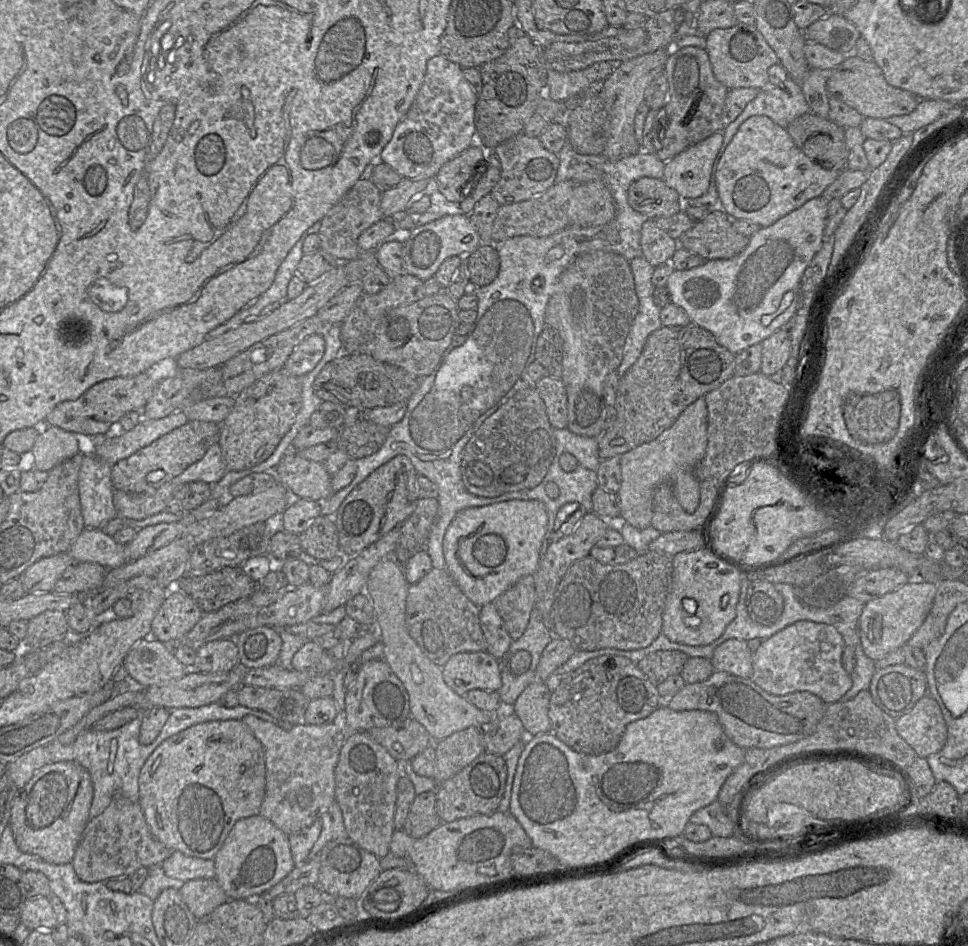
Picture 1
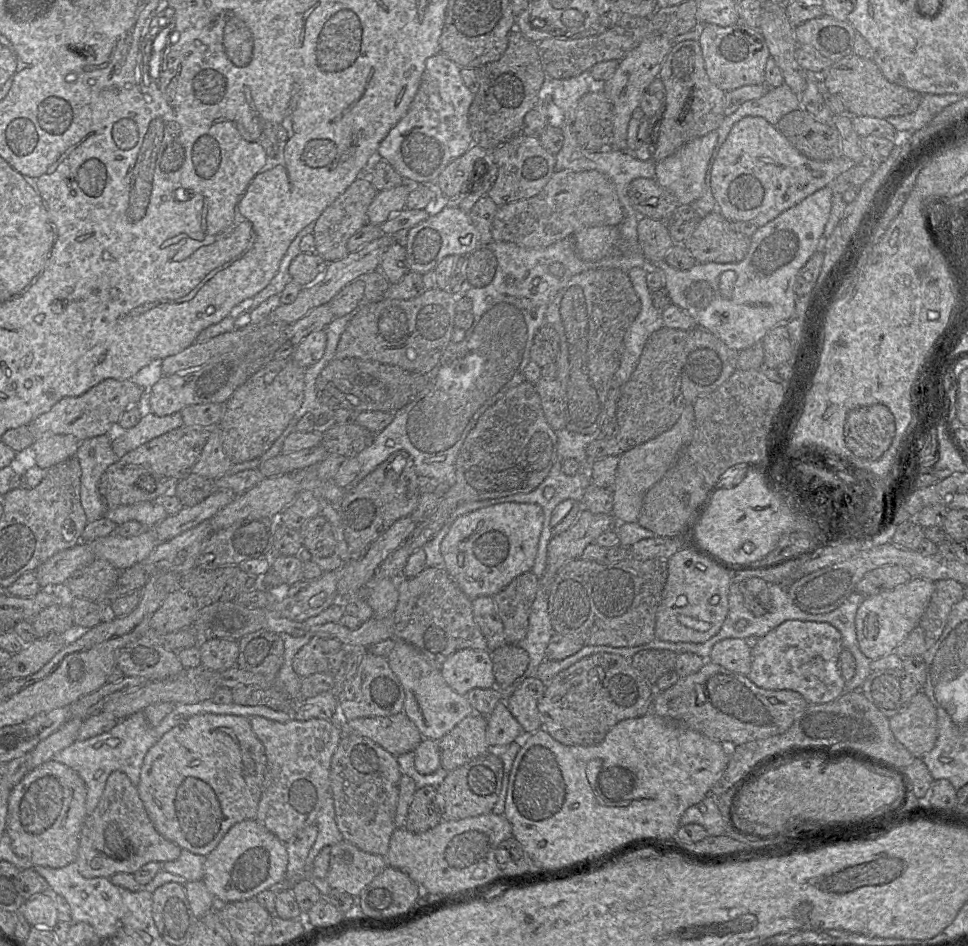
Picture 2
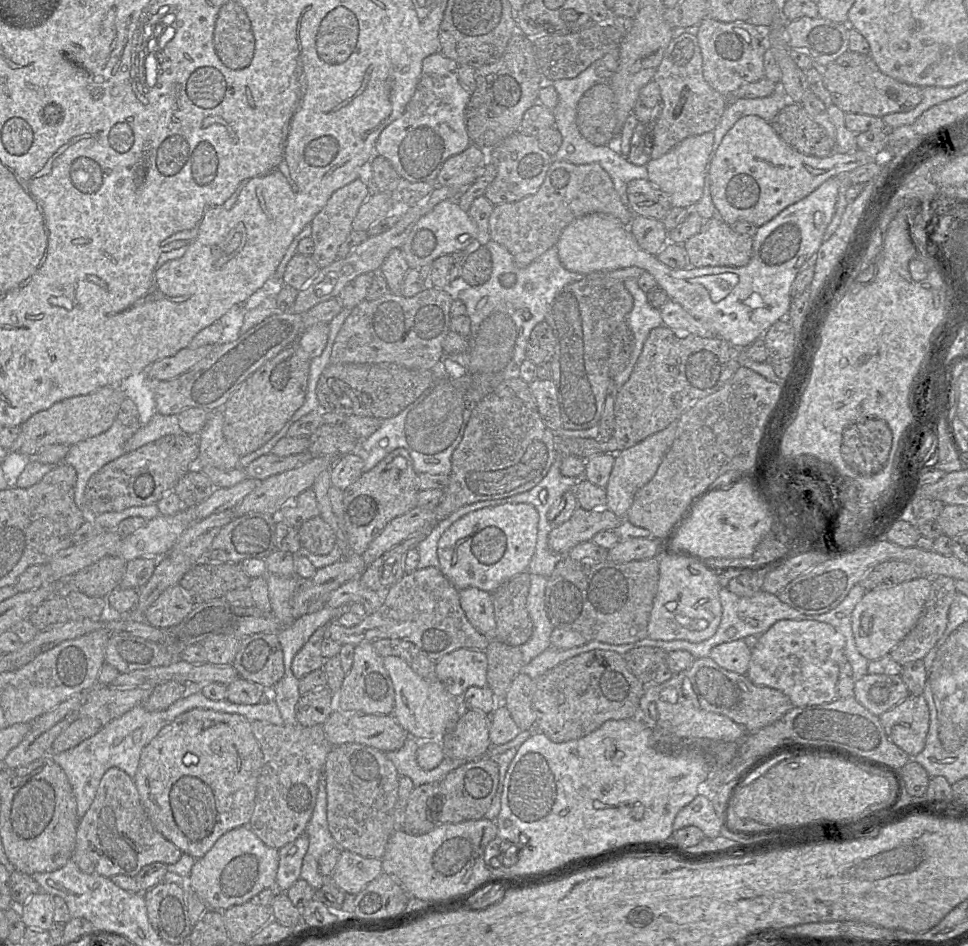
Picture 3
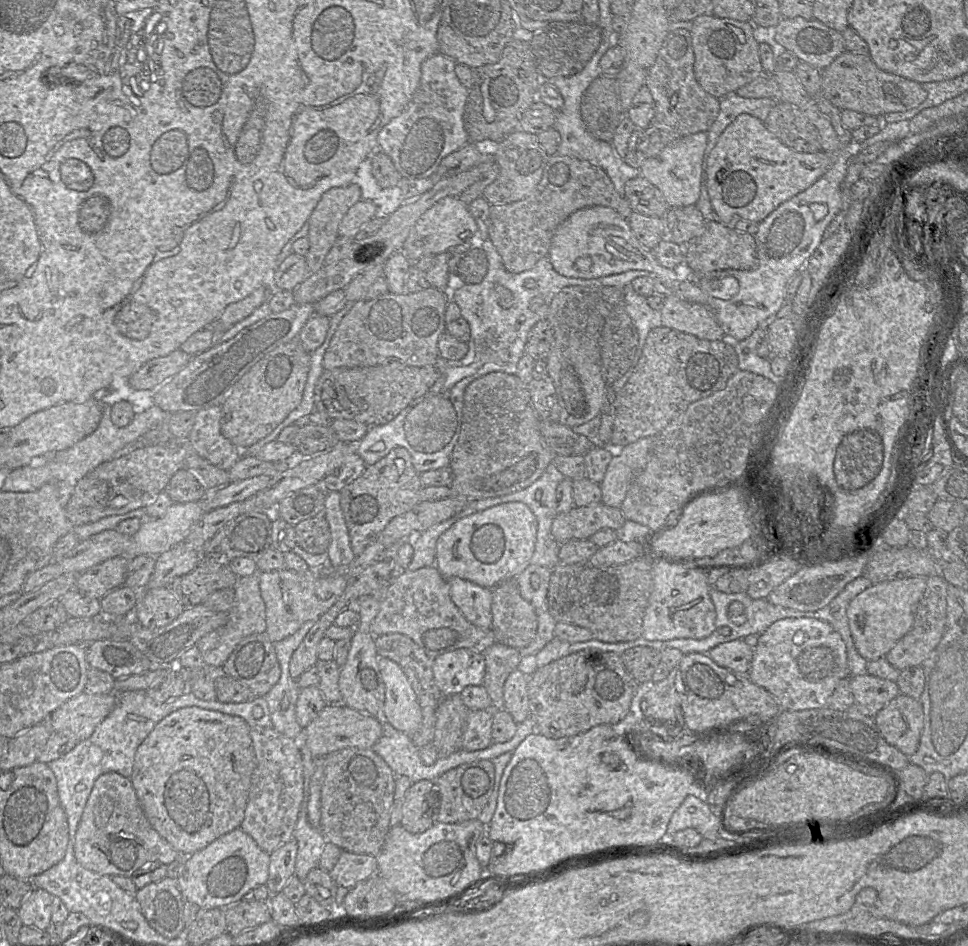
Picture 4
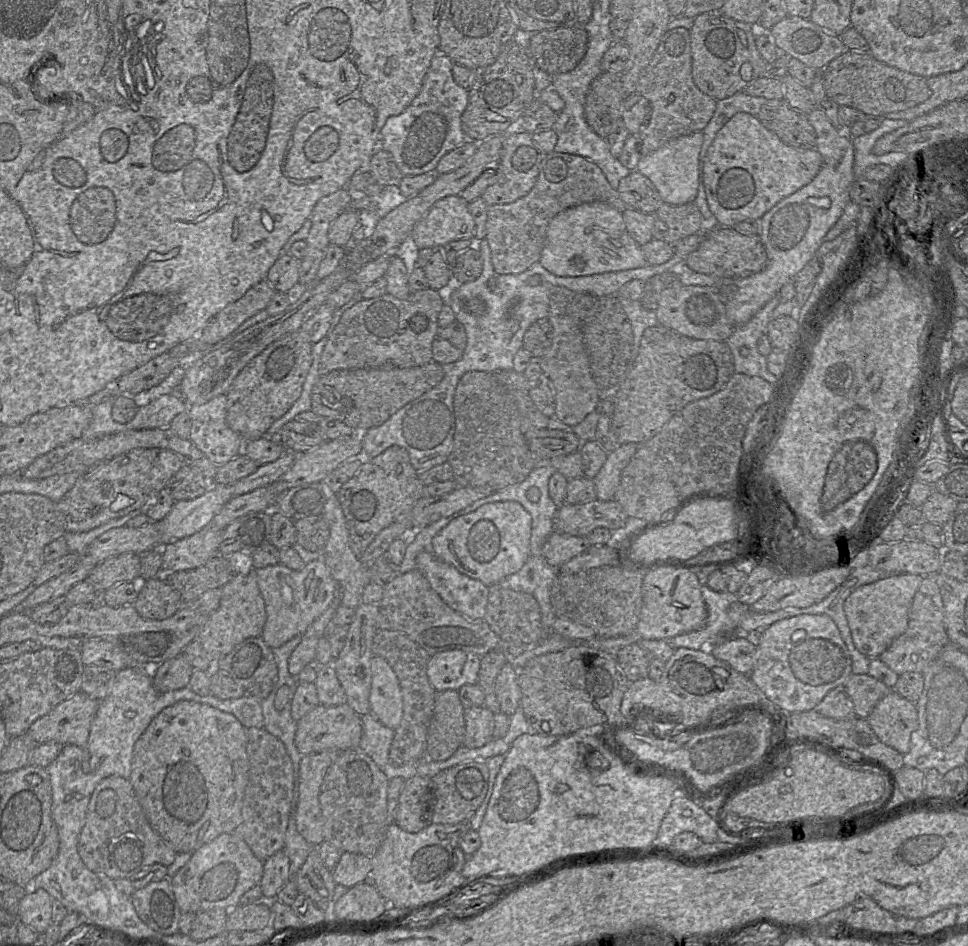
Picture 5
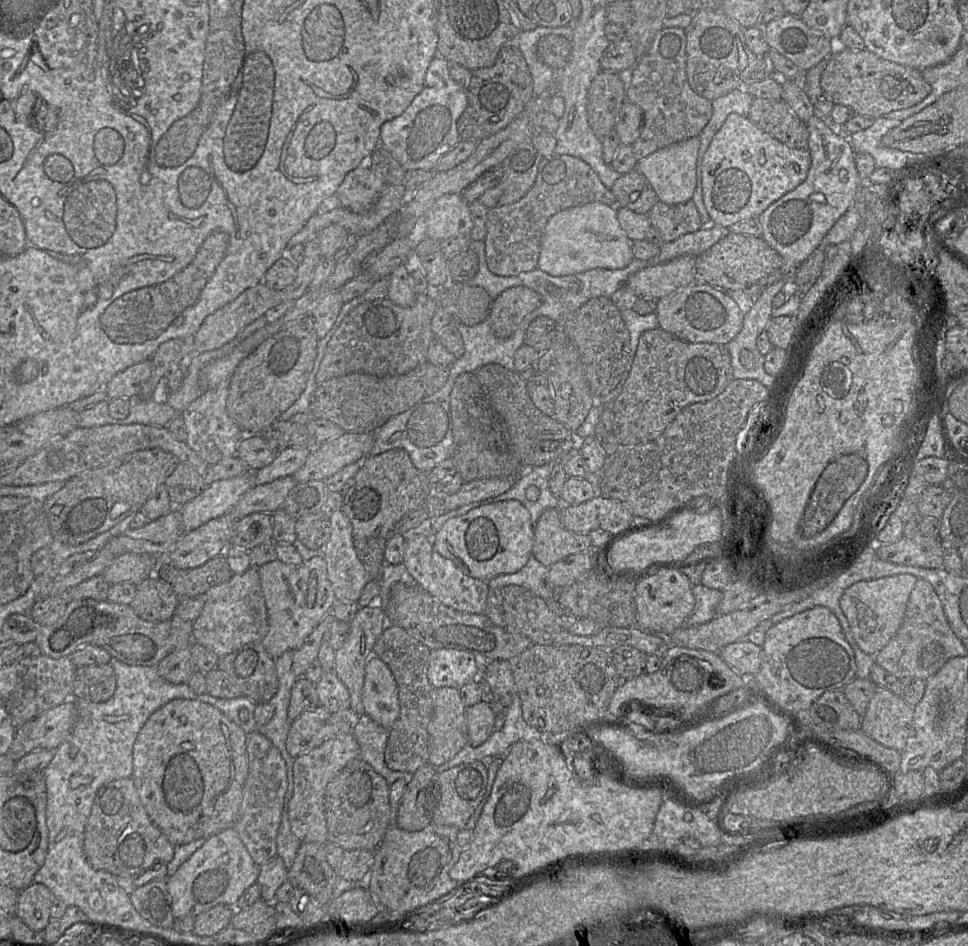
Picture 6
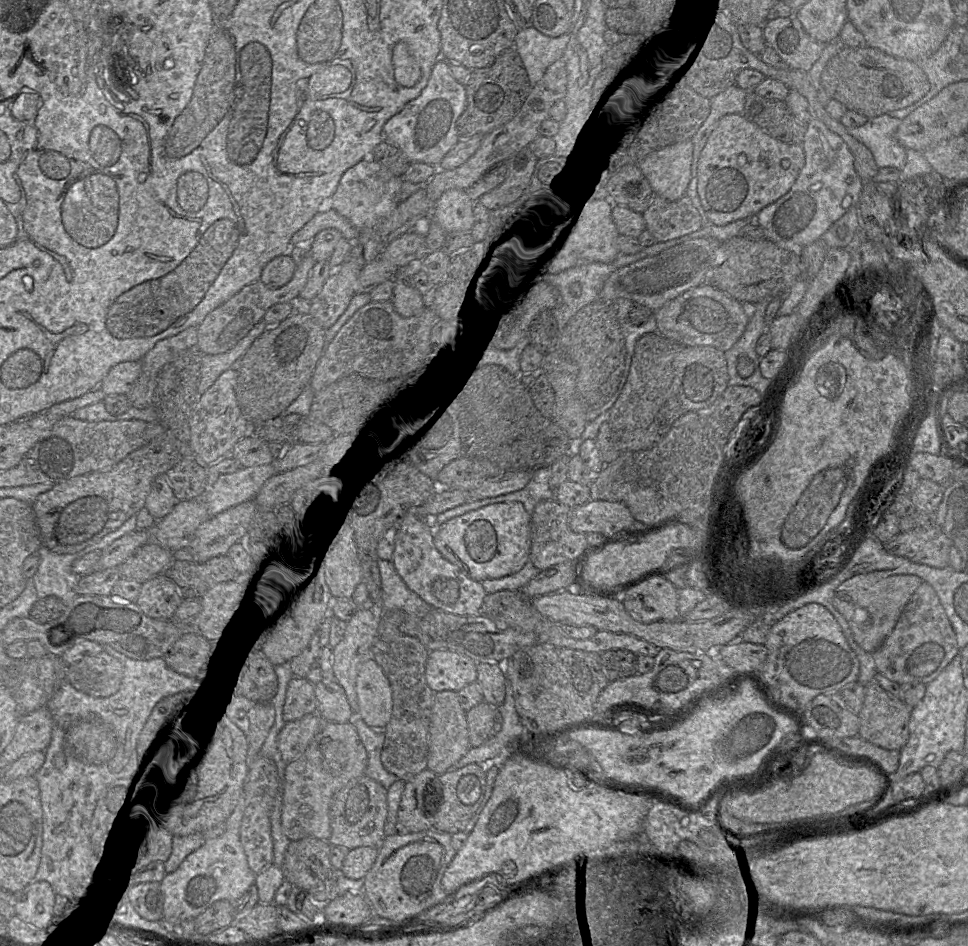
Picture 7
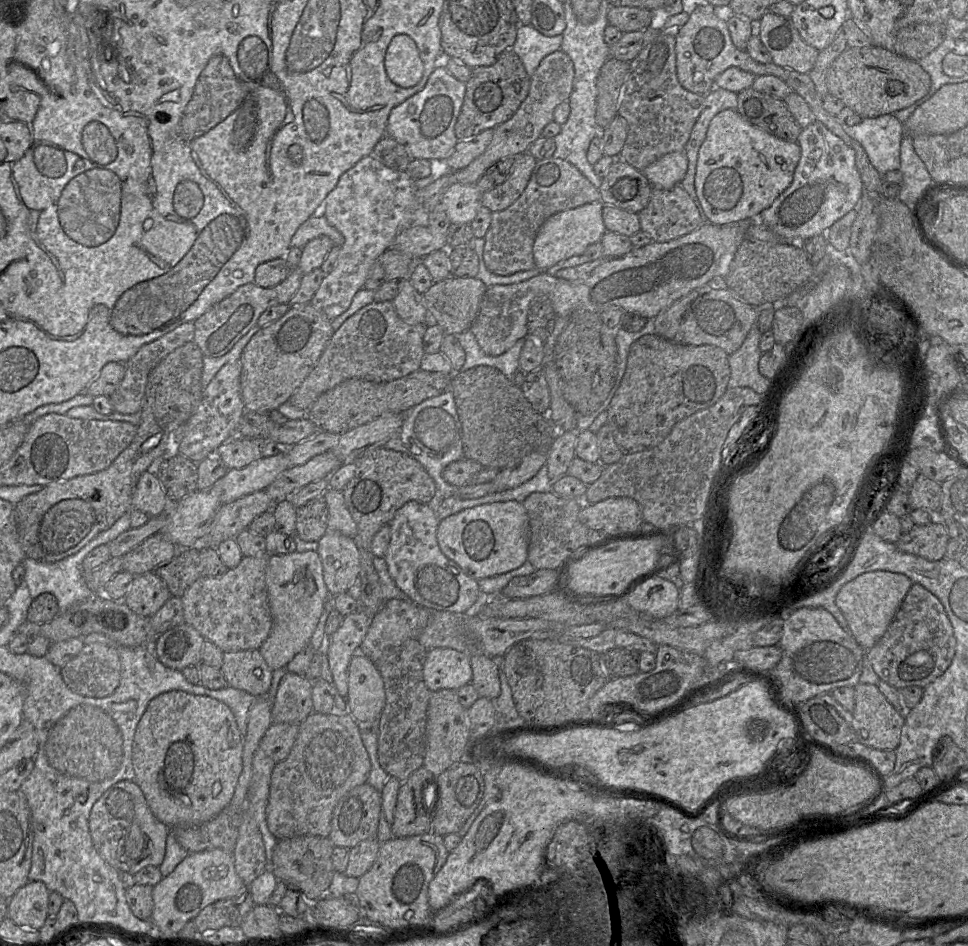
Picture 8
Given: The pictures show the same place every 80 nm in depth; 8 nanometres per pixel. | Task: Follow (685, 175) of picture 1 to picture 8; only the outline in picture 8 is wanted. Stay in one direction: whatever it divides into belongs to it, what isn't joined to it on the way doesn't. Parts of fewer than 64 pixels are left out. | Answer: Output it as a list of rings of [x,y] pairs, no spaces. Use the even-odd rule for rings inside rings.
[[[677,151],[662,156],[647,166],[642,173],[653,188],[671,190],[684,179],[687,165],[685,151]]]

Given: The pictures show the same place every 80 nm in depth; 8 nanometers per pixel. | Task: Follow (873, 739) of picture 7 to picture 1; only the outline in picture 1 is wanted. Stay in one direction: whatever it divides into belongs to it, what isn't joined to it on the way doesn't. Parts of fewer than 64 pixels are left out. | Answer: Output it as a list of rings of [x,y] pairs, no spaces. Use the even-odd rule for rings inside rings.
[[[929,695],[920,698],[910,712],[896,719],[898,734],[915,751],[927,758],[946,743],[947,726],[938,703]]]

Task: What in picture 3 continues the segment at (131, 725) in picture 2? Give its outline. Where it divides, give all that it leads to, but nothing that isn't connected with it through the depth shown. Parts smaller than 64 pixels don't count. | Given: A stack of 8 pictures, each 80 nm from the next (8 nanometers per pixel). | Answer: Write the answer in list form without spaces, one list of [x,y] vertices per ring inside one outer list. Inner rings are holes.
[[[143,704],[136,705],[120,717],[105,724],[95,735],[82,741],[74,748],[61,753],[49,754],[51,759],[63,769],[68,778],[76,798],[79,820],[86,814],[92,804],[100,780],[109,768],[117,767],[134,779],[143,748],[157,735],[160,728],[167,724],[167,720],[164,720],[164,717],[159,716],[159,714],[171,707],[172,706],[169,706],[160,711],[148,711]]]

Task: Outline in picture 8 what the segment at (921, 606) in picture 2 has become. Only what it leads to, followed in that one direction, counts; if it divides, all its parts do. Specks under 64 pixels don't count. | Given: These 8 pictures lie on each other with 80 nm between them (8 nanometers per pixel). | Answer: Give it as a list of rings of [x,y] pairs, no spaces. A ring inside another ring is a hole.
[[[879,570],[863,573],[839,590],[835,603],[845,617],[851,635],[864,650],[871,649],[883,636],[912,584],[904,574]]]

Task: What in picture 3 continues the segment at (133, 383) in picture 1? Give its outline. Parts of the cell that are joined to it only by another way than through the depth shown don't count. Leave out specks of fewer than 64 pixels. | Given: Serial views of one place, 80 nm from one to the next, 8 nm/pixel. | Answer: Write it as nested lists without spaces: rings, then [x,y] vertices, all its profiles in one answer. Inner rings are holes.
[[[105,386],[96,391],[56,402],[48,409],[32,415],[20,426],[20,434],[11,452],[35,456],[41,448],[52,444],[72,446],[108,430],[115,421],[126,396],[116,386]]]

